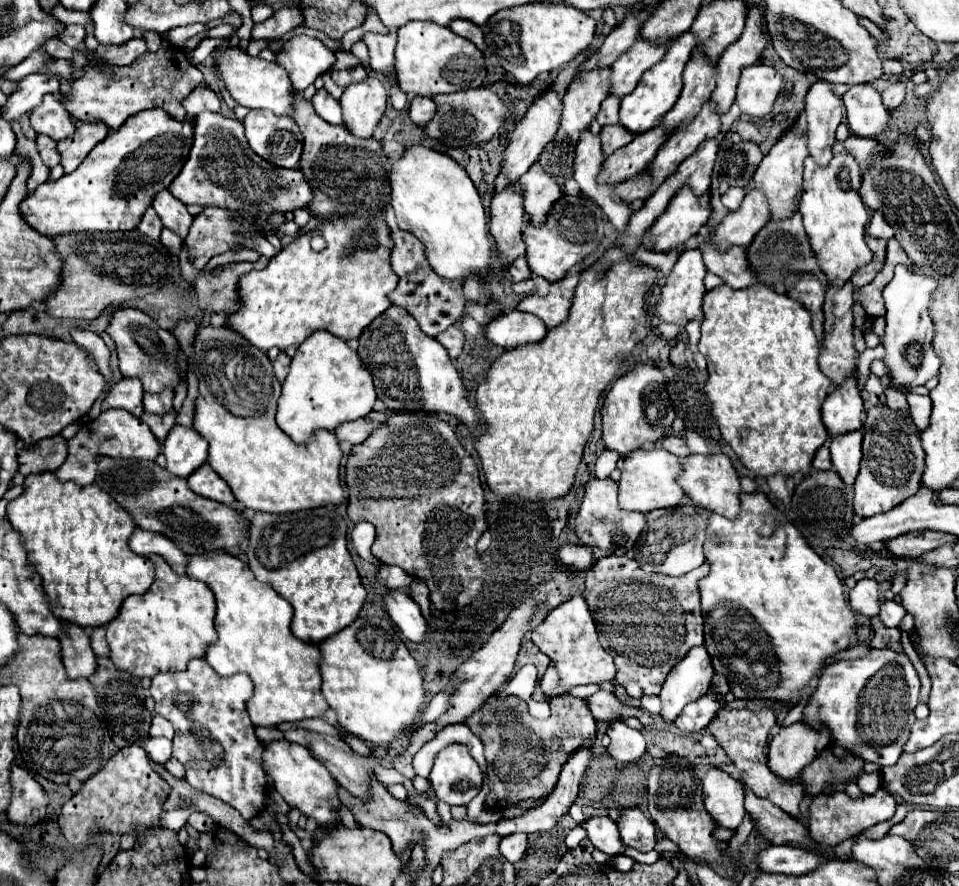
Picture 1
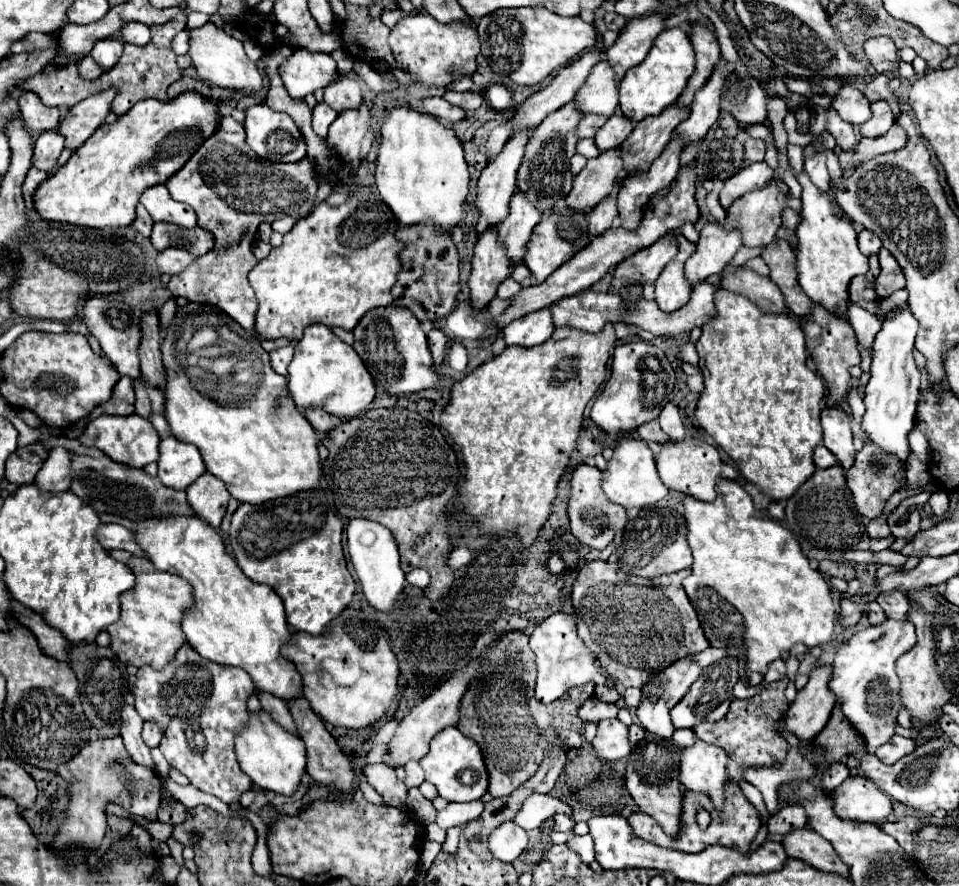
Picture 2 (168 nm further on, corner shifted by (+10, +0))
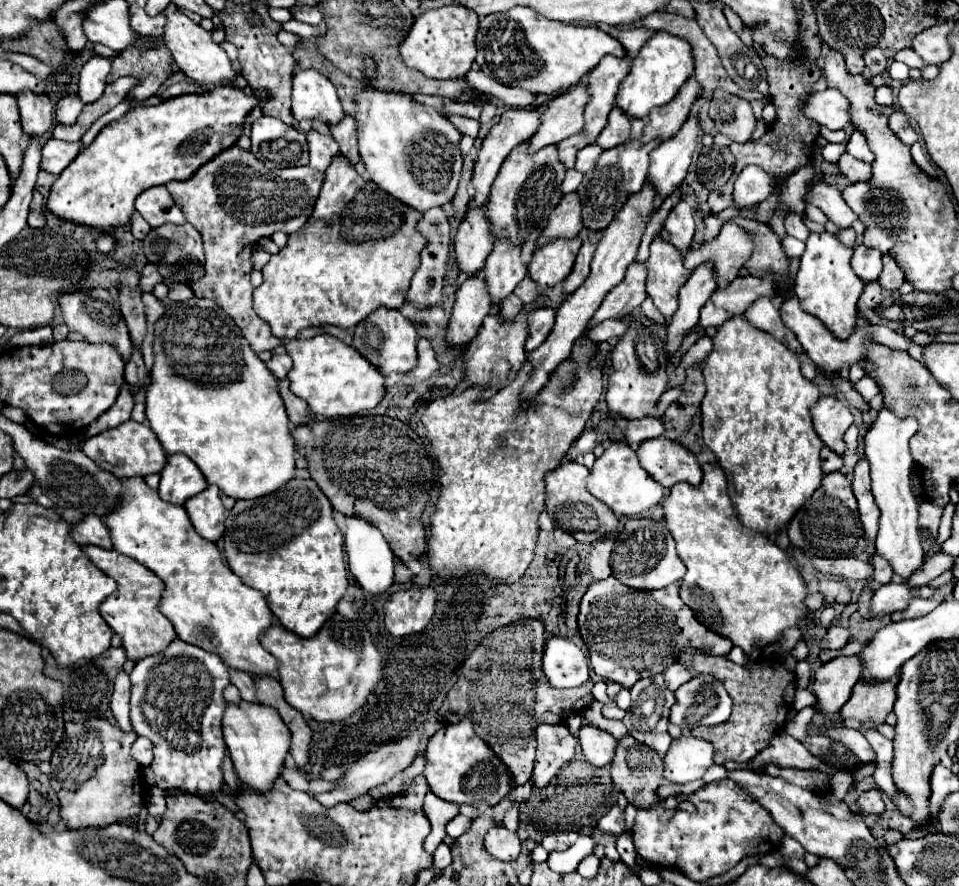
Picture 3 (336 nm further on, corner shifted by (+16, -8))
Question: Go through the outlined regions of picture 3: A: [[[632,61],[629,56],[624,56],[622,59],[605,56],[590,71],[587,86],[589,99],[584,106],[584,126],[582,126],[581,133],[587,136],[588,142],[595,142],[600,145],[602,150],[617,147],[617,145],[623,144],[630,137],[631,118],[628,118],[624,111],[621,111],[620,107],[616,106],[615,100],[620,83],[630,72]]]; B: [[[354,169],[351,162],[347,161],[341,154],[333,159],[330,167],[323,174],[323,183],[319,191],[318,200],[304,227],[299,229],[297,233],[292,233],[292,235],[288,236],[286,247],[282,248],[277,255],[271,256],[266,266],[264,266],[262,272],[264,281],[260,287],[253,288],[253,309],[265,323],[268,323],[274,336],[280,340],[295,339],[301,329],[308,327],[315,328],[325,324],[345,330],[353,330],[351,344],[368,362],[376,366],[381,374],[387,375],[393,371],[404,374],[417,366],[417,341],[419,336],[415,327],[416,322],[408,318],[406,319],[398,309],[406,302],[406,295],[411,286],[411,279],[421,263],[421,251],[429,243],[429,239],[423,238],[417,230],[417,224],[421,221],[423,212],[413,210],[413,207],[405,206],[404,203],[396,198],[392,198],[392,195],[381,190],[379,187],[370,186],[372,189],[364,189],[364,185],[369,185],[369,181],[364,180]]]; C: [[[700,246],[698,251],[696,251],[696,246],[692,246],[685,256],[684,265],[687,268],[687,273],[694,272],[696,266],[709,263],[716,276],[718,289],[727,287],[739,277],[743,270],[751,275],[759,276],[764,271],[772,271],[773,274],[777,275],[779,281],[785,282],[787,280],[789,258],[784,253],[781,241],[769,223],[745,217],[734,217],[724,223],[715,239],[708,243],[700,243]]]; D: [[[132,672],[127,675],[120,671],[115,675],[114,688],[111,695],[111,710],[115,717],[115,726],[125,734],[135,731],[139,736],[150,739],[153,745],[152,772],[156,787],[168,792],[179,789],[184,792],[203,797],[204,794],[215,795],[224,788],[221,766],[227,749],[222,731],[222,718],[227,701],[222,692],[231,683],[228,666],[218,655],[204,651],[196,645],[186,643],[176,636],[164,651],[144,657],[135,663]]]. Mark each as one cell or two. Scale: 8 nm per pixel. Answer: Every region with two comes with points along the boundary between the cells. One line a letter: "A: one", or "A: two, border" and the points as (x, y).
A: two, border (615, 104), (609, 110), (606, 124), (595, 142)
B: two, border (397, 309), (387, 308), (382, 305), (378, 306), (353, 330)
C: two, border (730, 222), (737, 223), (750, 236), (754, 245), (750, 257), (743, 264), (744, 269)
D: two, border (129, 675), (130, 696), (128, 715), (133, 729)

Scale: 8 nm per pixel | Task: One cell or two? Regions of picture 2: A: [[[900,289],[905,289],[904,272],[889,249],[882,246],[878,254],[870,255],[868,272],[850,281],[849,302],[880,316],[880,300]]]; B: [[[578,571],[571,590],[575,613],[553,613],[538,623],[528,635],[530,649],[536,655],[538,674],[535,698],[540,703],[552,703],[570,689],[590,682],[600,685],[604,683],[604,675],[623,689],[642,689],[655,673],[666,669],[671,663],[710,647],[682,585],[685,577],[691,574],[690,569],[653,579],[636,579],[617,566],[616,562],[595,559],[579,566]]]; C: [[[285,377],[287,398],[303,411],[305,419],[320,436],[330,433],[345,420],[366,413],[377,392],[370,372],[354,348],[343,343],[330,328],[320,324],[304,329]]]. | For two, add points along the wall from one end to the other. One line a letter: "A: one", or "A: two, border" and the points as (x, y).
A: two, border (878, 254), (879, 272), (874, 280), (873, 287), (875, 295), (879, 300)
B: two, border (575, 613), (577, 634), (591, 650), (596, 661), (606, 674)
C: two, border (303, 411), (311, 406), (316, 406), (328, 413), (333, 413), (343, 421)

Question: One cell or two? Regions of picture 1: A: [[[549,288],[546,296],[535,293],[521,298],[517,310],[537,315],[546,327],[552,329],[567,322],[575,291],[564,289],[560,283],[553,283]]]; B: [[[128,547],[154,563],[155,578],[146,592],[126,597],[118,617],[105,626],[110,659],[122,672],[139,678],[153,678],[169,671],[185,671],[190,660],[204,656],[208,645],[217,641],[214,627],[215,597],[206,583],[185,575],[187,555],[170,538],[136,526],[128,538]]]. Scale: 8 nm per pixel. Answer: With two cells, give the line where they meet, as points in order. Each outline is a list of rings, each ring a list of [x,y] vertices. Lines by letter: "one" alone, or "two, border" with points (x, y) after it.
A: one
B: two, border (147, 556), (150, 553), (158, 554), (175, 572), (184, 575)

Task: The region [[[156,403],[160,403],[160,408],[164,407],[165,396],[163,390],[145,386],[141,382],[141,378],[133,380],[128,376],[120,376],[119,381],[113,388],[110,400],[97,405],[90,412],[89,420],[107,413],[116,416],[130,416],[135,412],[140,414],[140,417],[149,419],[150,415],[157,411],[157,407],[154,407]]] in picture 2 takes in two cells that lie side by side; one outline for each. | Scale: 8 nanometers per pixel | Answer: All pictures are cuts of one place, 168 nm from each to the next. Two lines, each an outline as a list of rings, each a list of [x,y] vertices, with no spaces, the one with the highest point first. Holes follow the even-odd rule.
[[[120,376],[113,388],[110,400],[97,405],[90,412],[89,420],[93,420],[102,414],[113,414],[116,416],[130,416],[135,413],[135,387],[134,380],[128,376]]]
[[[141,378],[134,380],[135,387],[135,412],[140,414],[140,417],[149,419],[150,415],[157,411],[154,407],[156,403],[160,403],[160,408],[164,407],[165,396],[163,390],[156,387],[145,386],[141,382]]]

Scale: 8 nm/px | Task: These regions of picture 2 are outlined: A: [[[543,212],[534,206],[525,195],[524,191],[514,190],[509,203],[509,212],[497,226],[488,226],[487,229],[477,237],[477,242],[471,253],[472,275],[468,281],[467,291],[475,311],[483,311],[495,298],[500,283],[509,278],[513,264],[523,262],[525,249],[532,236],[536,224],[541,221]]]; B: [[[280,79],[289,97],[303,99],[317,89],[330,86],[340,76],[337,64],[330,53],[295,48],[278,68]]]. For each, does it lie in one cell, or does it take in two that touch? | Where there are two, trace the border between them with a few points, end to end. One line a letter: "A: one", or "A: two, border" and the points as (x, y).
A: two, border (497, 226), (496, 231), (499, 242), (505, 248), (507, 257), (513, 263)
B: one

